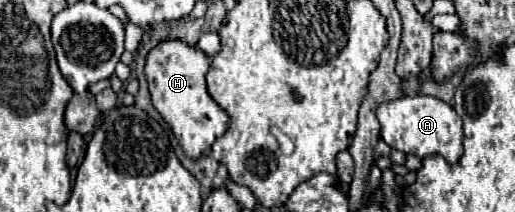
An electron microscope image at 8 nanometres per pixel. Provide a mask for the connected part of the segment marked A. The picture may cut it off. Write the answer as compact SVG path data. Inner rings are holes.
M403 96L383 102L377 108L377 120L381 124L381 138L405 154L419 158L429 154L441 154L449 164L459 162L463 154L463 128L455 110L435 96Z

